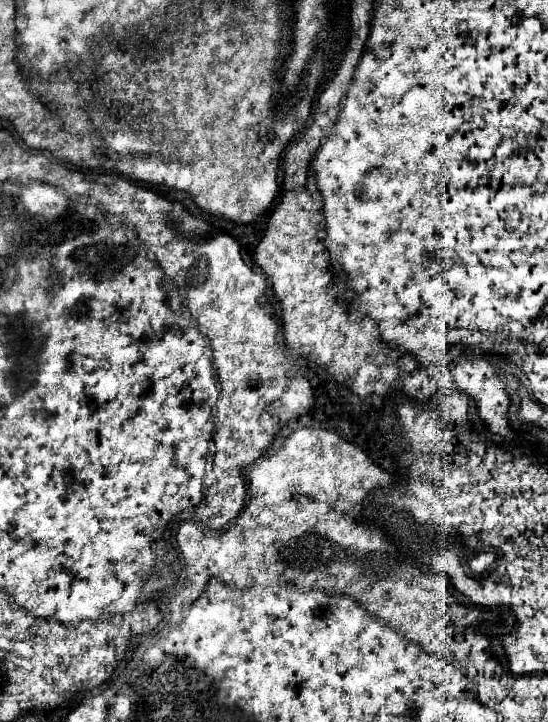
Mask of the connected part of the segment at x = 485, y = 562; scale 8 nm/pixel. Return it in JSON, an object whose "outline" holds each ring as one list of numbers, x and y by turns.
{"outline":[[478,553,476,557,472,557,472,561,470,561,470,569,476,573,476,575,480,575,480,573,484,573,486,569,488,569,488,565,492,565,494,563,494,555,492,553]]}

